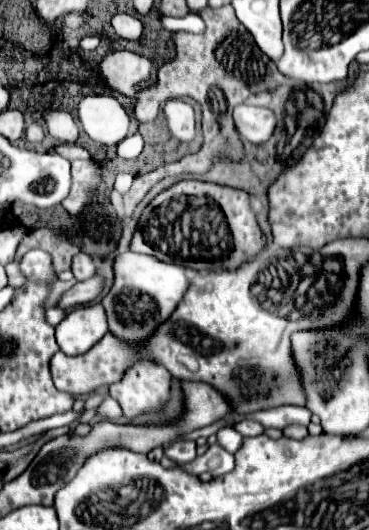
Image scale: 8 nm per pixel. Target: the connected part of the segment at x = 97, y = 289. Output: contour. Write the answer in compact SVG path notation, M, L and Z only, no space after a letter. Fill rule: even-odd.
M95 274L93 278L85 280L85 282L77 282L71 290L67 290L59 302L59 306L63 310L67 308L75 308L75 306L83 306L83 304L91 304L101 292L103 292L103 282L105 278Z

